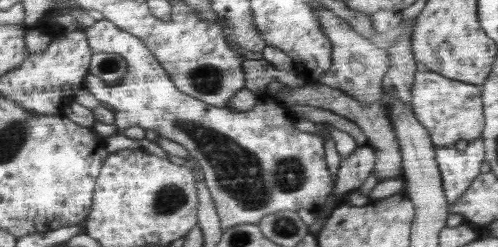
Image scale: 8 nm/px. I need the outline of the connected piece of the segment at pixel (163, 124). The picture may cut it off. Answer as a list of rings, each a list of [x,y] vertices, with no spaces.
[[[102,19],[93,26],[84,29],[88,36],[88,46],[92,53],[112,52],[124,57],[128,70],[122,80],[116,84],[106,84],[96,75],[86,73],[83,87],[88,90],[96,100],[107,103],[114,112],[114,128],[116,134],[105,138],[105,149],[108,154],[130,149],[131,151],[144,151],[152,153],[161,159],[167,159],[166,151],[143,138],[141,141],[131,139],[121,132],[133,126],[155,131],[159,136],[178,143],[188,149],[200,164],[205,177],[206,186],[210,190],[214,201],[215,211],[219,218],[222,231],[242,223],[260,224],[267,216],[277,212],[298,212],[299,209],[318,210],[326,203],[328,194],[333,191],[335,183],[332,181],[330,171],[326,165],[325,145],[319,136],[298,130],[286,115],[282,115],[284,108],[274,102],[267,94],[259,98],[255,107],[246,112],[233,113],[231,109],[208,106],[206,103],[193,99],[177,90],[166,70],[160,62],[153,57],[152,52],[142,43],[142,39],[116,27],[111,21]]]

